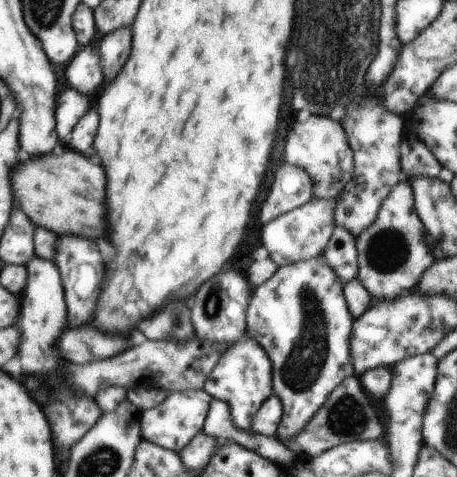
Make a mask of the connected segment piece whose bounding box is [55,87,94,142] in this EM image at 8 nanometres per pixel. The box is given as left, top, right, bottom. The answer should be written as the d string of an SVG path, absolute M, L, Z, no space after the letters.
M70 87L59 92L56 99L55 120L56 132L58 132L60 140L68 142L72 128L93 104L94 101L91 101L88 96L80 94Z

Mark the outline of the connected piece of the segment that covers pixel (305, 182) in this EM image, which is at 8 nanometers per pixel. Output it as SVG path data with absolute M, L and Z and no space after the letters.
M284 164L276 170L268 196L260 210L260 222L267 222L314 200L314 182L310 174L298 166Z

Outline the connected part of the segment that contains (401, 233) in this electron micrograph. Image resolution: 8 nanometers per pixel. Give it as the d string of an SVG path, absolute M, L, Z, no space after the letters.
M403 177L382 202L376 220L362 230L356 239L358 264L356 277L368 290L369 296L386 298L389 301L410 291L420 282L424 272L435 261L428 244L424 242L424 232L426 232L424 224L414 211L412 188Z

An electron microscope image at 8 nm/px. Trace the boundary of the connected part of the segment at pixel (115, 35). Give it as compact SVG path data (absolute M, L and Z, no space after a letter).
M124 26L114 30L112 34L103 36L98 52L102 58L102 72L104 73L103 86L106 88L112 78L120 72L126 58L130 56L130 44L132 44L133 26Z

